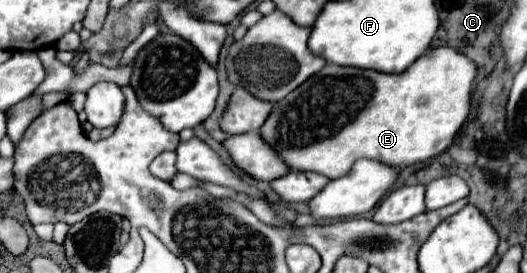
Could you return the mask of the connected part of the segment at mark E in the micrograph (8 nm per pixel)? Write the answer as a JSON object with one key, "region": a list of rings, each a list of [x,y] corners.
{"region":[[[450,46],[428,50],[402,74],[382,74],[378,70],[326,64],[318,74],[308,78],[302,86],[276,104],[260,128],[260,134],[276,148],[292,170],[310,170],[328,178],[340,178],[360,158],[372,158],[404,168],[438,156],[452,144],[454,136],[468,120],[476,72],[478,66]]]}

